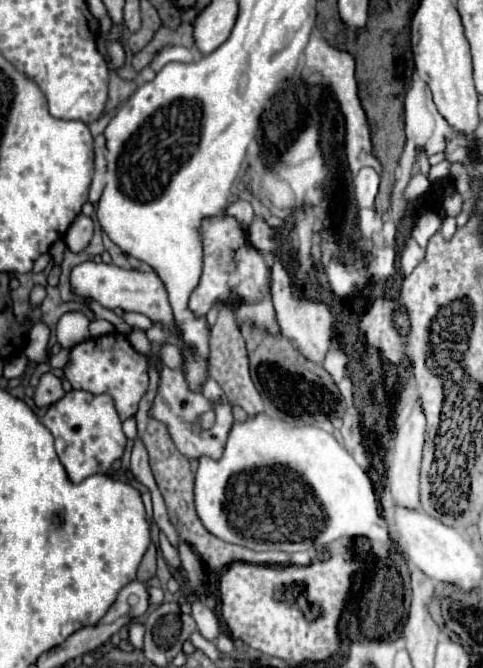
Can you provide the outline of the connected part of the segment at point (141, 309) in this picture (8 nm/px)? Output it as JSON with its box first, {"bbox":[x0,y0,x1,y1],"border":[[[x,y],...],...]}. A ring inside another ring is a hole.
{"bbox":[71,261,175,327],"border":[[[85,261],[81,265],[77,265],[71,271],[71,285],[73,291],[85,299],[91,297],[93,301],[97,301],[99,305],[103,305],[105,309],[115,309],[121,307],[123,311],[135,311],[135,313],[143,313],[147,315],[153,323],[163,323],[167,327],[175,325],[173,319],[173,311],[167,299],[167,291],[159,279],[159,275],[155,271],[133,271],[133,269],[123,269],[117,265],[105,265],[105,263],[93,263],[93,261]]]}

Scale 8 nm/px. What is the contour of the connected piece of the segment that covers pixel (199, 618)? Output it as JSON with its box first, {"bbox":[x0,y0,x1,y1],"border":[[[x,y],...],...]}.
{"bbox":[191,603,219,639],"border":[[[195,603],[191,615],[193,615],[195,623],[197,623],[199,633],[201,633],[205,639],[217,637],[217,633],[219,633],[219,623],[217,623],[217,617],[215,617],[215,613],[213,613],[211,609],[207,609],[207,607],[201,605],[201,603]]]}

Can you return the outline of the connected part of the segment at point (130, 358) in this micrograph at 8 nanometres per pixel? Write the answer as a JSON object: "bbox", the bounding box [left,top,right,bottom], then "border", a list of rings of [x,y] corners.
{"bbox":[63,331,159,421],"border":[[[115,331],[109,335],[95,337],[95,339],[93,337],[85,339],[77,343],[75,347],[71,347],[69,361],[63,367],[63,373],[73,389],[83,389],[93,395],[109,393],[115,399],[115,407],[117,407],[121,421],[125,421],[137,413],[139,401],[147,393],[151,365],[159,367],[159,361],[153,355],[143,355],[135,351],[129,339],[123,333]]]}

